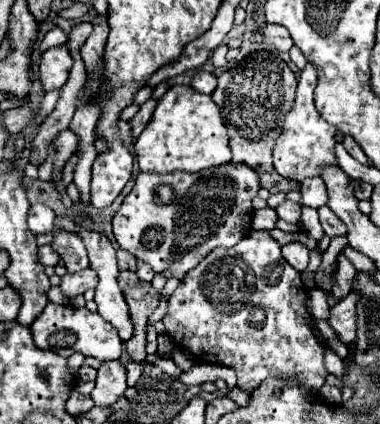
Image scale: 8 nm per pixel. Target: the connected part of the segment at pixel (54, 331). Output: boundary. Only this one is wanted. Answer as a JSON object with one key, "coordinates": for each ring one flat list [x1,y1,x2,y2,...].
{"coordinates":[[48,303,46,309,30,325,30,329,34,333,34,343,40,349,56,351,62,357,70,357,72,353,82,353,84,357,94,357,98,361,112,361,112,359,120,359,122,353,122,341,116,329,112,329,108,321,104,321,98,313,86,307,76,309,72,305]]}

